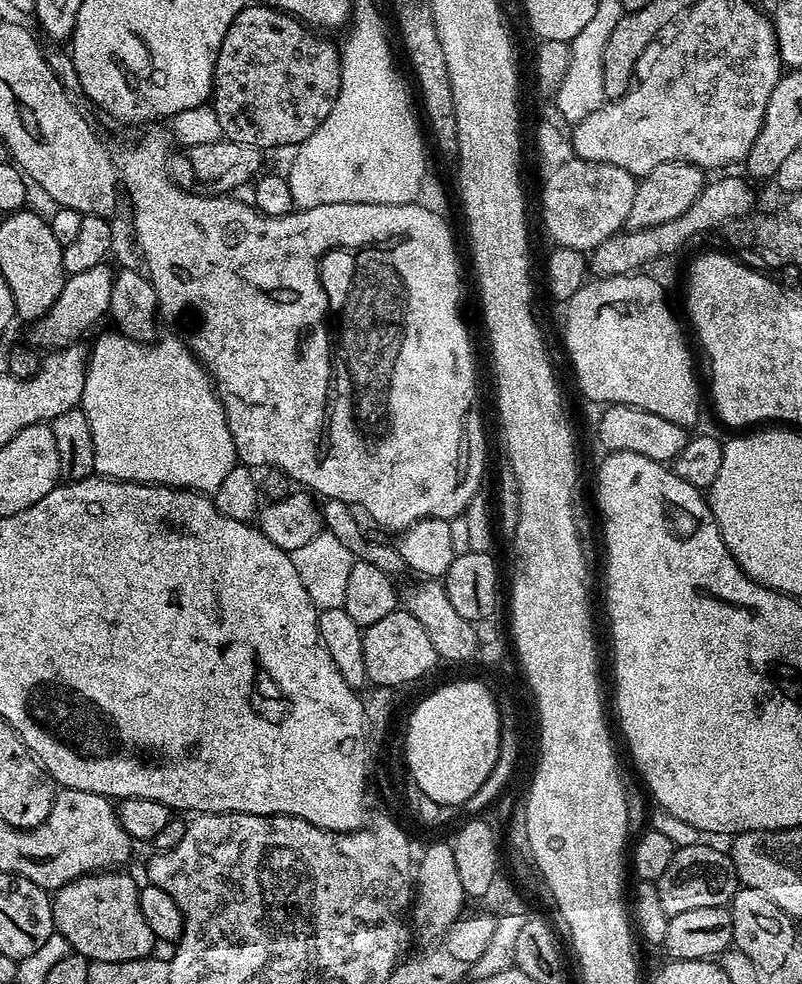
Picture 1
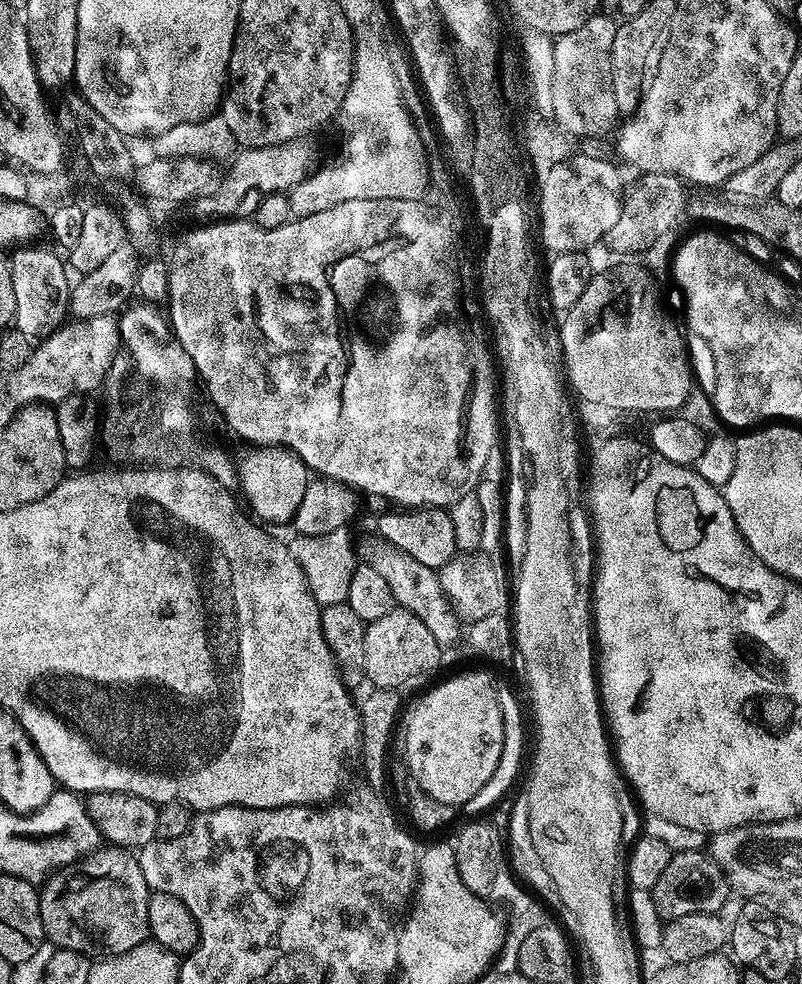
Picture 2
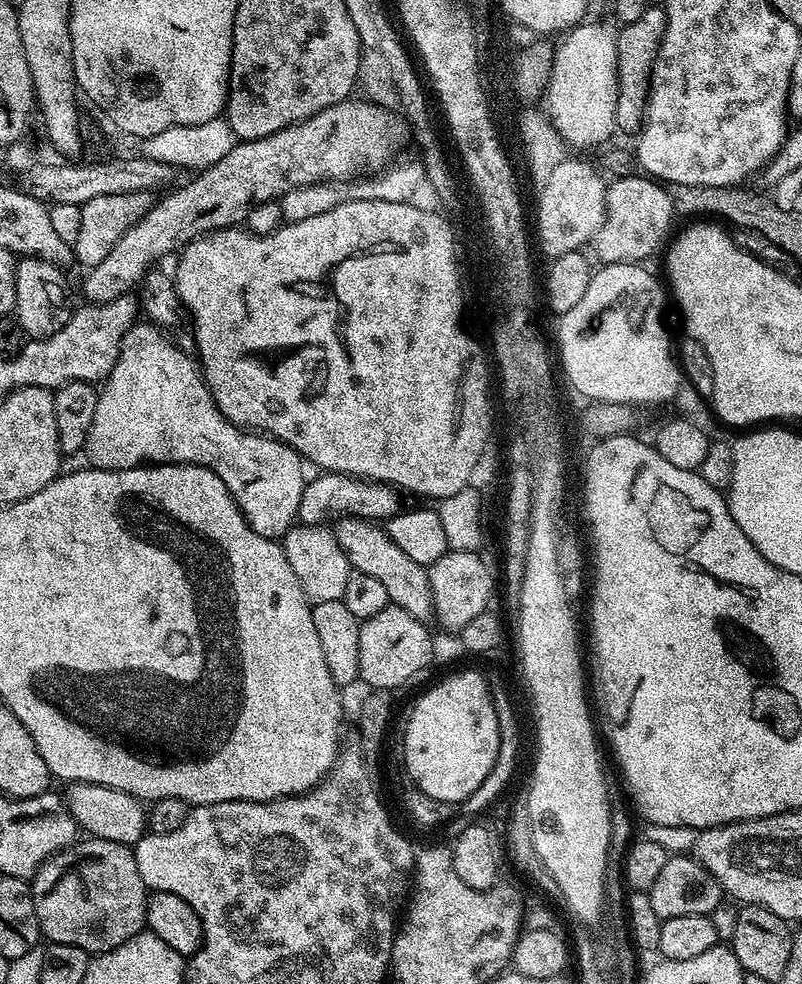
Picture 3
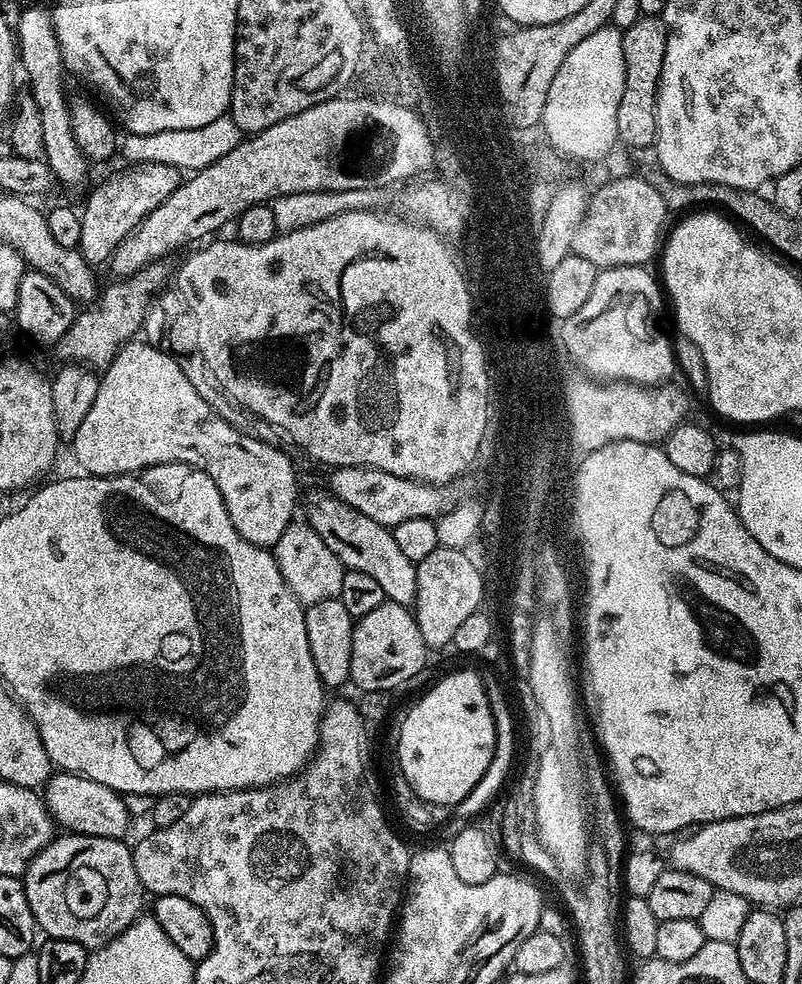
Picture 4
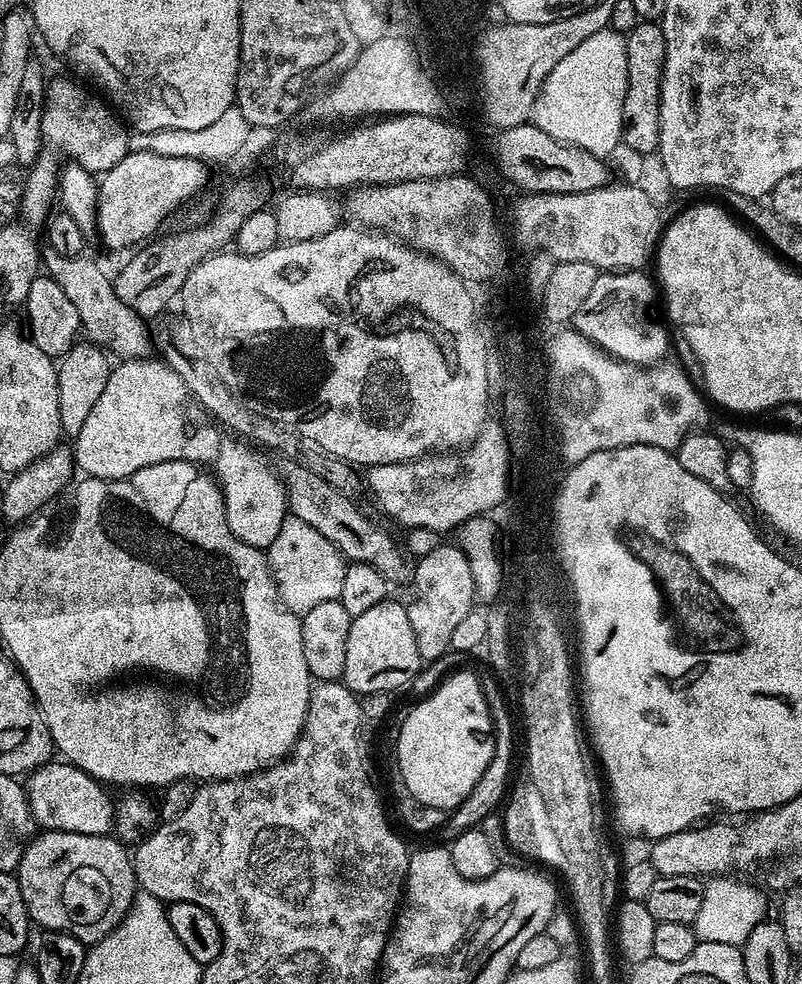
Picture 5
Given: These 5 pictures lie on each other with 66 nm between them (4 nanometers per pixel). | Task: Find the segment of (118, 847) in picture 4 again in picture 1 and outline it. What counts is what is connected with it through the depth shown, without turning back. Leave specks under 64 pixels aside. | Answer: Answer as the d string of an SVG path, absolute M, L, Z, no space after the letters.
M109 870L106 872L93 872L90 876L80 876L74 882L70 882L66 886L55 889L52 896L52 917L56 923L55 931L62 938L66 938L69 949L75 955L85 956L90 962L101 964L102 962L134 962L135 960L146 960L153 955L152 947L158 944L156 936L150 930L150 926L146 926L146 918L142 918L142 906L140 905L141 885L136 884L136 880L132 876L127 876L124 870Z

